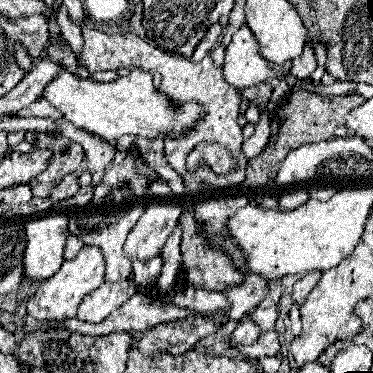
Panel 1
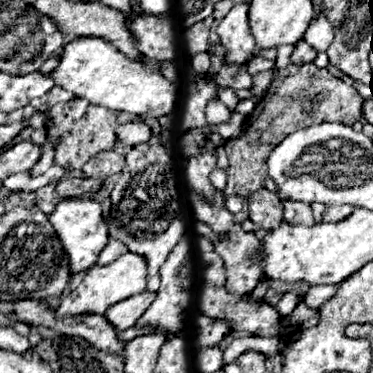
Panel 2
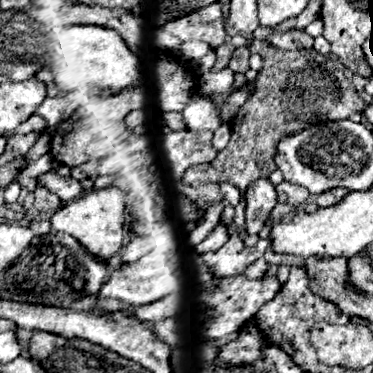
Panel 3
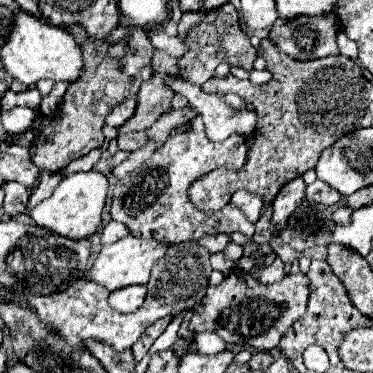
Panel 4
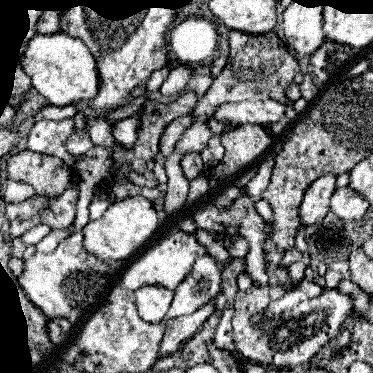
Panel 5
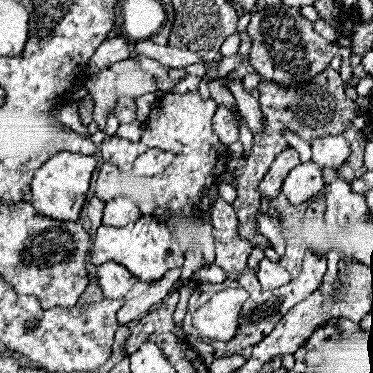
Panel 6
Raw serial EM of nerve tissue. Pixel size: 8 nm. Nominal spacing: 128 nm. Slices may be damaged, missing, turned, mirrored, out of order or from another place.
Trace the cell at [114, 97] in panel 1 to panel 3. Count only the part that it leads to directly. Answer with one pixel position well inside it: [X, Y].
[87, 55]

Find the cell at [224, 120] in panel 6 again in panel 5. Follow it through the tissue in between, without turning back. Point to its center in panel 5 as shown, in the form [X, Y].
[259, 112]

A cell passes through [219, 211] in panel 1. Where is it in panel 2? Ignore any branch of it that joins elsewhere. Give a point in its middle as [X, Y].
[244, 275]

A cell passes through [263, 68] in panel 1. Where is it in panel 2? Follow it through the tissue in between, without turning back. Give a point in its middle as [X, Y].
[234, 33]

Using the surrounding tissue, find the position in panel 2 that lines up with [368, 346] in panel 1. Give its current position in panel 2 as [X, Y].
[365, 369]

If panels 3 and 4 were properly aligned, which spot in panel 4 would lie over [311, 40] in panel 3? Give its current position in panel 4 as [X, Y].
[332, 47]

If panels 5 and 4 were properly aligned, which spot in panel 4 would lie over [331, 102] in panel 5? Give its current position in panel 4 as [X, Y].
[309, 88]

